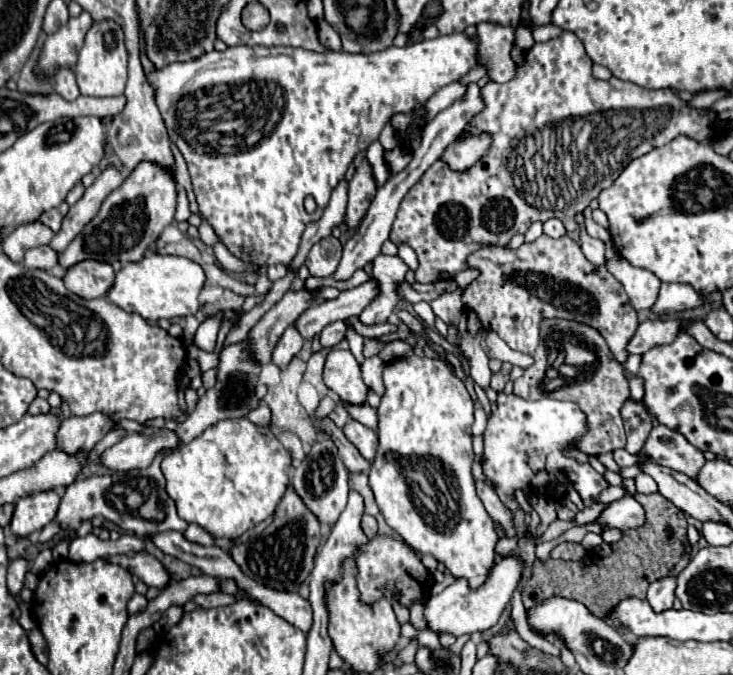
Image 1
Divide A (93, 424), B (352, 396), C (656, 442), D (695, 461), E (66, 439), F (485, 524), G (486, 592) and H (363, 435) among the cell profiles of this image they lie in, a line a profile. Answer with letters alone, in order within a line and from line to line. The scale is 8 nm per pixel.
A E
B
C D
F
G
H

